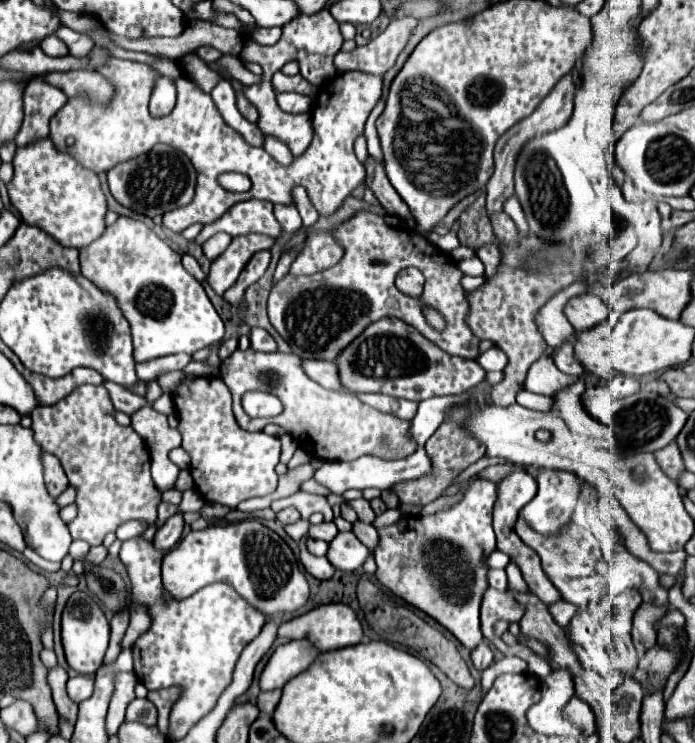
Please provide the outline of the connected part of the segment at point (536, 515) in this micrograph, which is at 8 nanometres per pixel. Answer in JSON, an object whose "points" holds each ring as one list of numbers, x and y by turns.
{"points":[[542,470,536,478,538,492,536,496,520,510,520,518,532,526,532,530,540,532,542,536,558,536,560,530,572,520,574,514,574,498,578,498,580,478,570,472,556,472,556,470]]}

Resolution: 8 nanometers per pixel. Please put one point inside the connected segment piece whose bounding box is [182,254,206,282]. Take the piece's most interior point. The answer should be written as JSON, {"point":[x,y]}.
{"point":[190,264]}

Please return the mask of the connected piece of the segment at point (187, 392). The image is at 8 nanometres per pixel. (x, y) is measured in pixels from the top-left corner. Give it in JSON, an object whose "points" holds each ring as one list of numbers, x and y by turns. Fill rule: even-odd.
{"points":[[218,376,184,378,174,390,174,404,180,418,182,448,192,454,194,486,206,500,236,508,242,500,268,496,276,490,274,468,280,461,280,438,242,430,232,414,232,396]]}

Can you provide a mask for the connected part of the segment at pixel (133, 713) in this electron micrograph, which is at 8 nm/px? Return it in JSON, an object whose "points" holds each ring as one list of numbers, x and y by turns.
{"points":[[136,698,134,702,130,702,130,706,126,710,128,722,140,722,140,724,146,724,146,726,156,726,156,718,158,718,156,706,150,700]]}

